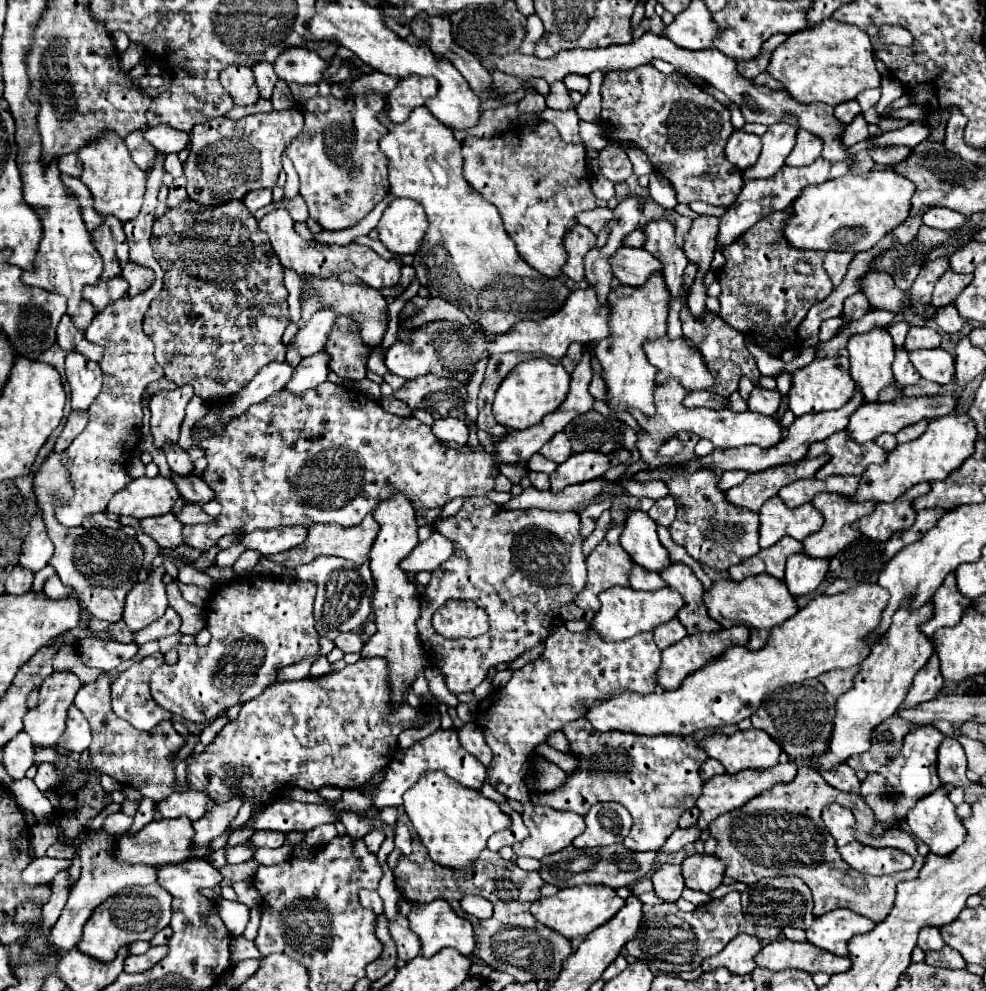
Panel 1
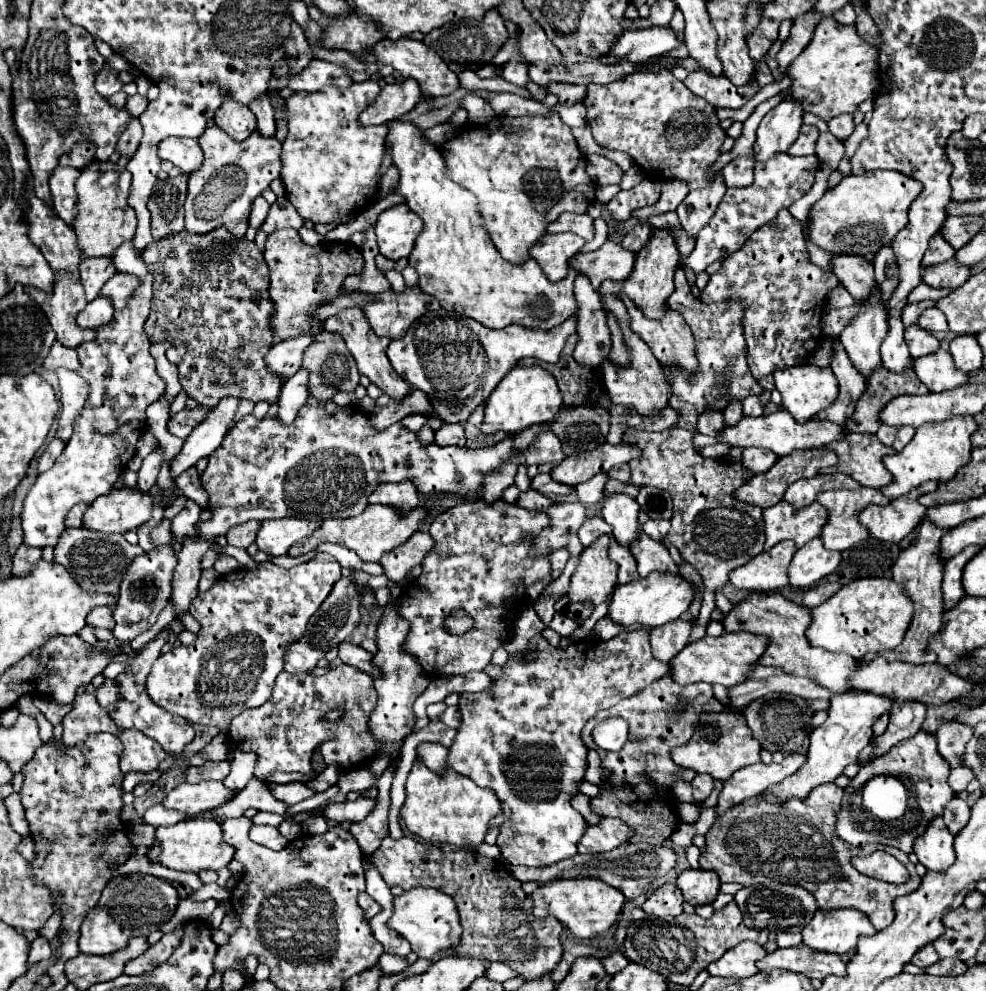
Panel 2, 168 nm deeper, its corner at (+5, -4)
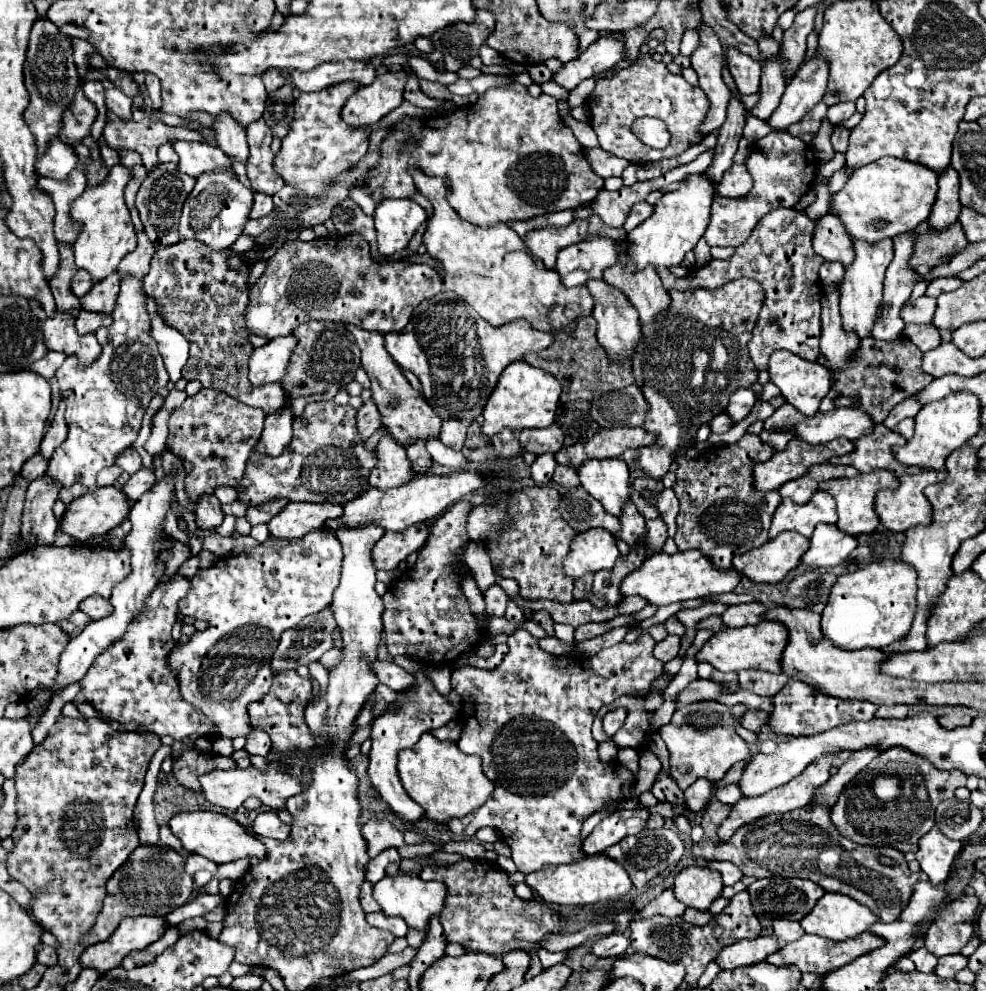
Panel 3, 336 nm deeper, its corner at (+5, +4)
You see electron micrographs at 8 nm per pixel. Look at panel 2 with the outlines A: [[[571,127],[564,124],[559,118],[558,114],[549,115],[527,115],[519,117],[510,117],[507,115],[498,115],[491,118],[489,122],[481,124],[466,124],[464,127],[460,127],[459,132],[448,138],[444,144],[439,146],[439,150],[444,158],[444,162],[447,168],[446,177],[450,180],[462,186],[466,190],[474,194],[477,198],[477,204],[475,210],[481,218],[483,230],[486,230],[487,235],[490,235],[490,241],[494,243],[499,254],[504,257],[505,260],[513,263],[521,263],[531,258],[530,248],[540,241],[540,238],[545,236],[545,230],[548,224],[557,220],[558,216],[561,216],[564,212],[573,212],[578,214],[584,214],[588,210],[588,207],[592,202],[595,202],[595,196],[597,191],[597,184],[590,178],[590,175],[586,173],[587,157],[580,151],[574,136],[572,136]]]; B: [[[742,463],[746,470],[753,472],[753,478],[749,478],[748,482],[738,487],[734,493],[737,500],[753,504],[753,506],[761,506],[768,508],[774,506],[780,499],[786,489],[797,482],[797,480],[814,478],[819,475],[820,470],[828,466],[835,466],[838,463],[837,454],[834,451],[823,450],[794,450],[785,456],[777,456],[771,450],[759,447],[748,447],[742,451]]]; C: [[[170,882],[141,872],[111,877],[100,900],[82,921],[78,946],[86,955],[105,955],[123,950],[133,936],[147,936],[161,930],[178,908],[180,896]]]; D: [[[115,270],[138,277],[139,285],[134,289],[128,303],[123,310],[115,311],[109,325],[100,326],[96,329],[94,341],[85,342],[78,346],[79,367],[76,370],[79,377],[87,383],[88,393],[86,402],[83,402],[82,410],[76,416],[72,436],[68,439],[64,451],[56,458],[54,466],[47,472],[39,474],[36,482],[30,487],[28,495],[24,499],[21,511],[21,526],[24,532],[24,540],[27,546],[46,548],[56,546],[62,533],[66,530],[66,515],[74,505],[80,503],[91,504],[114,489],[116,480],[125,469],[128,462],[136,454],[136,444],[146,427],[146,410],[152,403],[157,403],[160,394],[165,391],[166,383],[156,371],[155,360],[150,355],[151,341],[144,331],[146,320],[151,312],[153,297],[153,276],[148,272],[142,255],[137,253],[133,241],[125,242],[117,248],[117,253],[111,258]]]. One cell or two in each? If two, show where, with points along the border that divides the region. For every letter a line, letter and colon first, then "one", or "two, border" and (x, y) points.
A: one
B: two, border (779, 457), (766, 471), (754, 475)
C: one
D: one

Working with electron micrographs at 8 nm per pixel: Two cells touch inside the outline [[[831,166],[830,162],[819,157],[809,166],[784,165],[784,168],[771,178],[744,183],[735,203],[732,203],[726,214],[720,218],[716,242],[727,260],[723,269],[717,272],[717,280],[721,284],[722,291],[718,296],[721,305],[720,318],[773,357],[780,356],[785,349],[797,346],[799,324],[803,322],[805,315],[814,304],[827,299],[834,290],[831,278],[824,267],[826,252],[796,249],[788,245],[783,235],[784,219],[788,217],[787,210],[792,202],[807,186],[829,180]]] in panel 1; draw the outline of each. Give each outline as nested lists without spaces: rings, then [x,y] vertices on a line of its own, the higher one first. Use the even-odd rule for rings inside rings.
[[[819,157],[809,166],[792,167],[784,165],[784,168],[779,170],[779,173],[775,174],[775,176],[771,176],[771,178],[757,179],[744,183],[743,189],[735,203],[732,203],[726,214],[720,218],[716,240],[718,247],[727,246],[728,243],[739,238],[745,230],[751,228],[764,216],[768,216],[768,214],[775,213],[776,211],[788,210],[804,188],[829,180],[831,166],[830,162]]]
[[[787,210],[768,214],[745,230],[739,238],[719,248],[727,260],[723,269],[717,272],[717,280],[721,284],[722,291],[718,296],[721,305],[720,318],[773,357],[780,356],[785,349],[797,346],[799,324],[803,322],[805,315],[814,304],[827,299],[834,290],[831,278],[824,267],[826,252],[796,249],[788,245],[784,239],[783,226],[787,217]]]

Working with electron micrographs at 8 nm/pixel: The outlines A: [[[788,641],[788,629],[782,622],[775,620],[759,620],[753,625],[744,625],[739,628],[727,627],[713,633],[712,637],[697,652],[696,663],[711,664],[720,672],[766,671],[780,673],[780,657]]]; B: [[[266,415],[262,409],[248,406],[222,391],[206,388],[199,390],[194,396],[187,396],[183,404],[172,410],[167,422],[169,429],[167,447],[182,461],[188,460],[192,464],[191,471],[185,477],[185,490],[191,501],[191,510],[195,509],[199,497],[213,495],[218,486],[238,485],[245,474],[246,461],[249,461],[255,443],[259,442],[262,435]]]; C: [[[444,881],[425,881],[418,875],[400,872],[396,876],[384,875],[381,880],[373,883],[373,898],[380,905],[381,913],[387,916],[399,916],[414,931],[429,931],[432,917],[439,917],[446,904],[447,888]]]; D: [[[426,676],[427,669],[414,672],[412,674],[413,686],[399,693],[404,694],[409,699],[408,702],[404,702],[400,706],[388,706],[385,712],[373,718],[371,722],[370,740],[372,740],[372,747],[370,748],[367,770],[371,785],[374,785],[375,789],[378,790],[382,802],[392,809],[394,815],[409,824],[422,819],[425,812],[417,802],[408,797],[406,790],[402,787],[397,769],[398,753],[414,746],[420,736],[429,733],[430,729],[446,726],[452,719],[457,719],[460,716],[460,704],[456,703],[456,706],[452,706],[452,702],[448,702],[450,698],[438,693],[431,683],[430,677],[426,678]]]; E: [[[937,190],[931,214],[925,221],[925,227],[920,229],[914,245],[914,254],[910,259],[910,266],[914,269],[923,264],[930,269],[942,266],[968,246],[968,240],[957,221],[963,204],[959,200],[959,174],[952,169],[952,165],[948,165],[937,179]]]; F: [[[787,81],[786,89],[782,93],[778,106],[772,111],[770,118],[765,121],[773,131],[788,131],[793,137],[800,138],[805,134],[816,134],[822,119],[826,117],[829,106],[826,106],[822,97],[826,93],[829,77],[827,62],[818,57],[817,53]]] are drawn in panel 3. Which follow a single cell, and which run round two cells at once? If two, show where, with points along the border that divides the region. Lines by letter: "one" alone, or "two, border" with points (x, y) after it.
A: one
B: one
C: one
D: one
E: two, border (957, 221), (942, 230), (924, 227)
F: two, border (821, 101), (816, 103), (787, 129)

